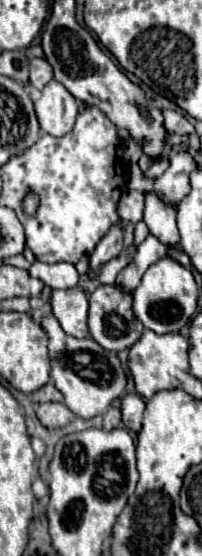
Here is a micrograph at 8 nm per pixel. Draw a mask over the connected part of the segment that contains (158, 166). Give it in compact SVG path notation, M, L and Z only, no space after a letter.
M162 158L153 162L152 165L144 172L145 176L149 178L158 177L163 174L169 166L169 158Z

